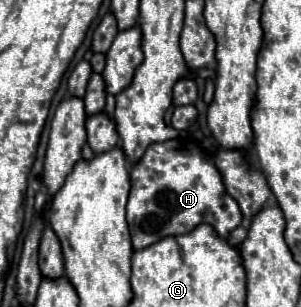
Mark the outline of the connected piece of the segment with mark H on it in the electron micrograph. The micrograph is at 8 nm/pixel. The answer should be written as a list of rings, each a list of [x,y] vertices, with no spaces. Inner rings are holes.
[[[180,139],[154,143],[130,169],[132,189],[128,197],[128,225],[134,251],[144,249],[164,237],[184,235],[198,225],[210,225],[226,239],[242,221],[238,203],[226,193],[212,155],[198,145],[184,145]]]

